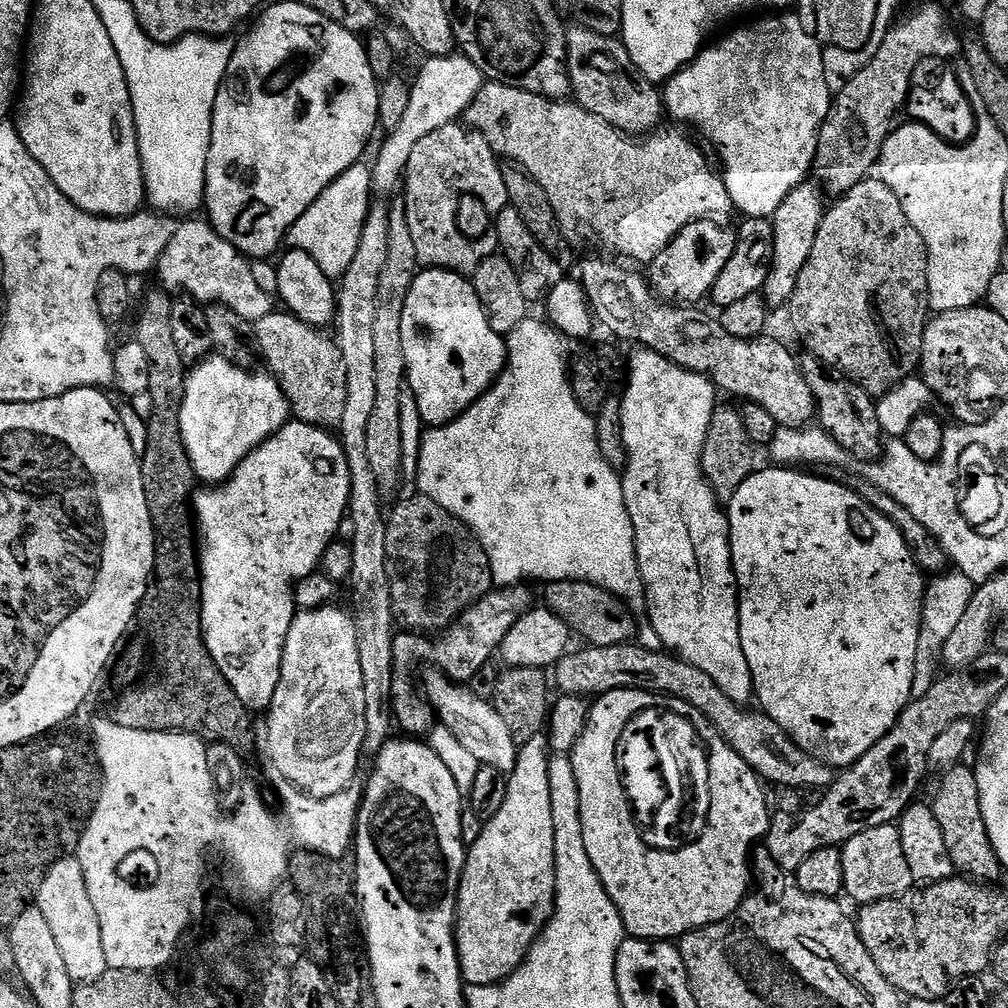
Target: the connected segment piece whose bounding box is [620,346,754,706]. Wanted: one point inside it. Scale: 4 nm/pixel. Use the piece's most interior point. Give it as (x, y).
(681, 531)

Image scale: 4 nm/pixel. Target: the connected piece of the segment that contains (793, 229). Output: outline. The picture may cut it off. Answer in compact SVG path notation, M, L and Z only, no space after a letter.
M805 182L790 190L790 194L786 194L786 202L782 202L782 206L778 206L778 210L770 217L774 226L772 265L768 268L762 289L769 309L775 310L783 304L784 307L791 305L794 286L798 286L798 274L802 274L802 266L806 266L810 250L814 250L814 238L818 238L818 230L824 221L824 200L826 201L825 193L815 183Z

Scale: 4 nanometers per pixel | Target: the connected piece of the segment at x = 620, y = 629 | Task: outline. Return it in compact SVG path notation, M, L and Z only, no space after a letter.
M553 580L547 585L543 603L568 624L573 633L585 636L594 648L627 644L637 635L638 624L632 621L629 605L616 596L611 596L593 584L581 580Z

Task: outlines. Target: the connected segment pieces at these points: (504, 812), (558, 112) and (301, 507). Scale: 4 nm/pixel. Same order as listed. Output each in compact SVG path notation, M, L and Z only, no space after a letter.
M541 734L530 738L530 742L519 745L517 762L511 775L507 777L508 789L506 798L502 798L502 810L494 814L484 825L482 834L478 842L474 842L467 849L464 857L464 869L460 879L460 889L456 899L456 953L460 963L460 972L464 975L465 985L473 988L481 988L487 984L498 984L508 976L513 976L518 971L521 964L528 956L529 950L535 944L545 926L548 925L548 919L552 917L552 911L556 909L556 867L554 866L554 813L550 810L550 770L548 761L550 759L550 749L548 746L547 735Z
M491 82L482 84L462 120L492 147L497 157L523 168L526 175L546 190L546 198L550 198L550 206L558 214L569 245L576 246L593 236L625 256L620 257L625 261L637 260L642 266L648 266L688 223L733 215L732 199L724 189L723 175L718 174L714 164L712 169L703 150L684 133L687 131L683 127L665 127L637 138L619 132L575 102L548 100L514 86Z
M293 419L279 428L268 440L260 443L234 470L229 480L219 486L204 486L194 496L194 523L198 529L198 559L200 562L200 621L204 631L204 641L210 650L210 658L218 662L218 670L230 682L234 694L242 698L242 702L253 714L263 713L271 708L274 702L274 690L278 690L278 678L282 670L282 654L286 646L286 634L290 634L290 626L294 622L298 607L295 600L296 584L300 580L313 575L321 567L324 552L337 539L336 531L340 523L345 523L348 515L348 499L350 498L350 466L346 460L344 448L339 439L329 429L319 428L313 424L304 424Z

